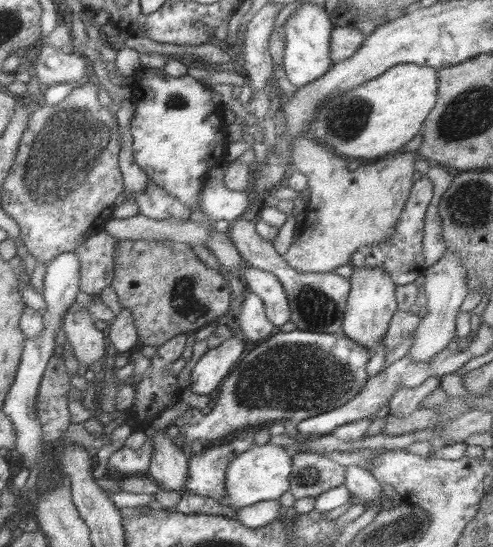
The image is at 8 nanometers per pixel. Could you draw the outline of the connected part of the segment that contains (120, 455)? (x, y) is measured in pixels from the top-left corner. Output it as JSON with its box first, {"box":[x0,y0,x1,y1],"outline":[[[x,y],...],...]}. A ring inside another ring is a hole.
{"box":[107,439,151,475],"outline":[[[145,439],[145,444],[137,450],[123,446],[111,453],[107,459],[107,468],[111,474],[117,470],[121,473],[140,473],[146,475],[151,455],[151,440]]]}

